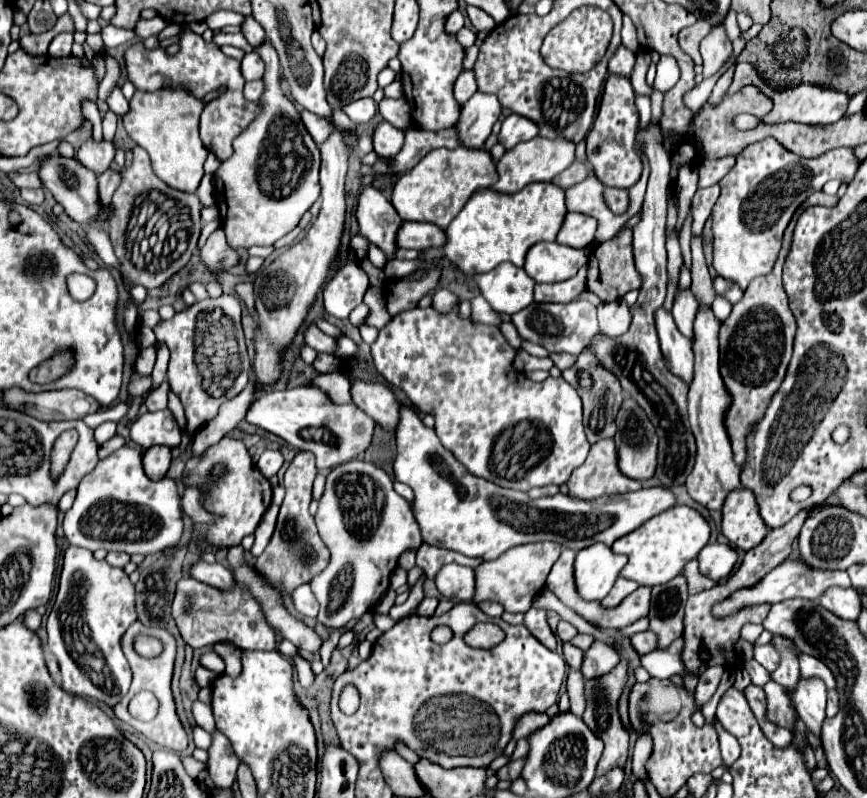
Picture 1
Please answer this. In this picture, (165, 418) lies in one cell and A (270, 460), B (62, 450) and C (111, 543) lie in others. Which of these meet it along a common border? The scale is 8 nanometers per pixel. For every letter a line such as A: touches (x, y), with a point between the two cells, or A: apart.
A: apart
B: apart
C: touches (137, 447)

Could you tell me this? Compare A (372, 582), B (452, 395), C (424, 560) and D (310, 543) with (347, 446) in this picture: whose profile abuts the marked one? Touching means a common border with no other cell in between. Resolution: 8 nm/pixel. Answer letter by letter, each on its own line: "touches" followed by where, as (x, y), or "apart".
A: touches (342, 463)
B: apart
C: apart
D: touches (313, 457)

